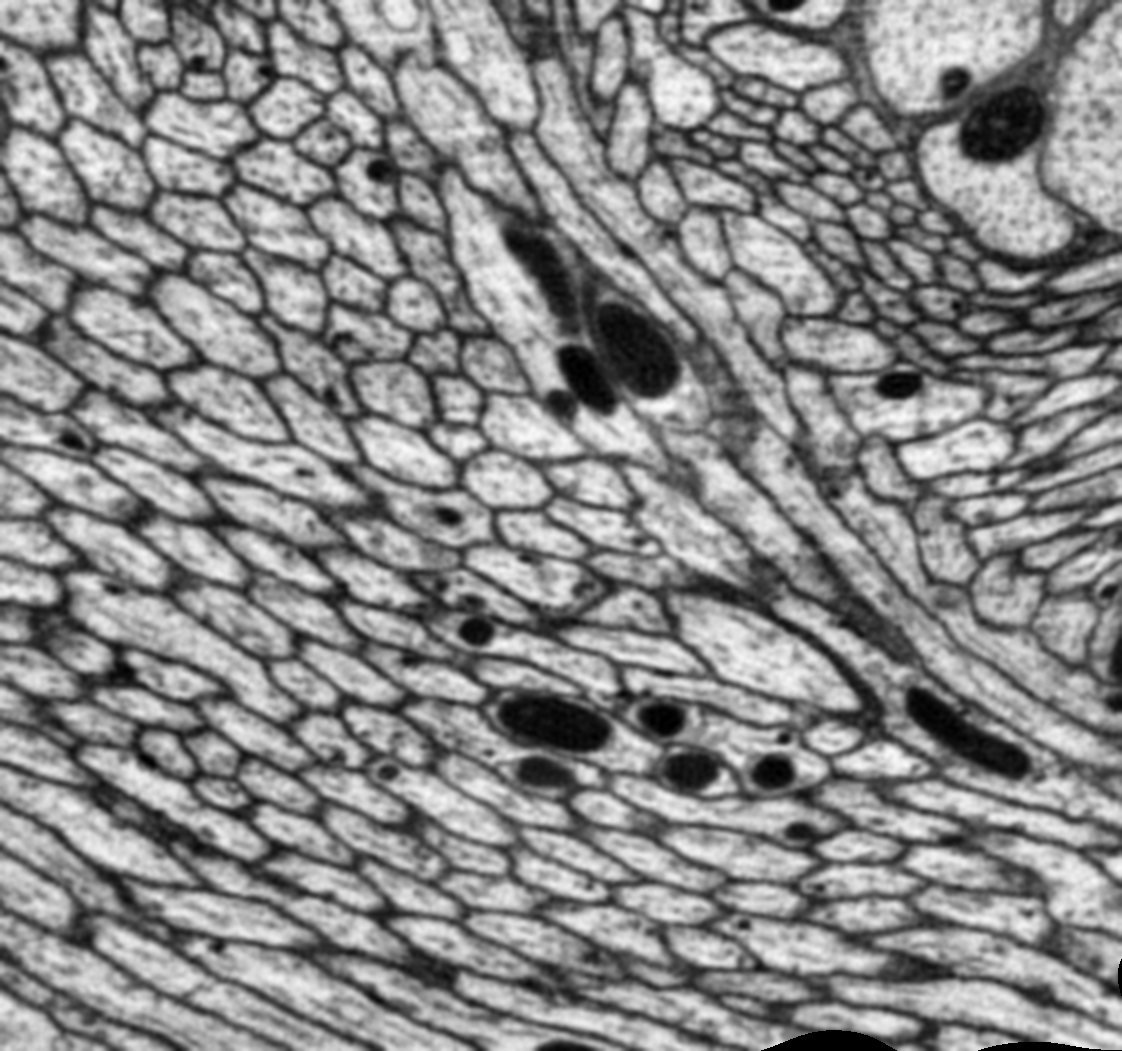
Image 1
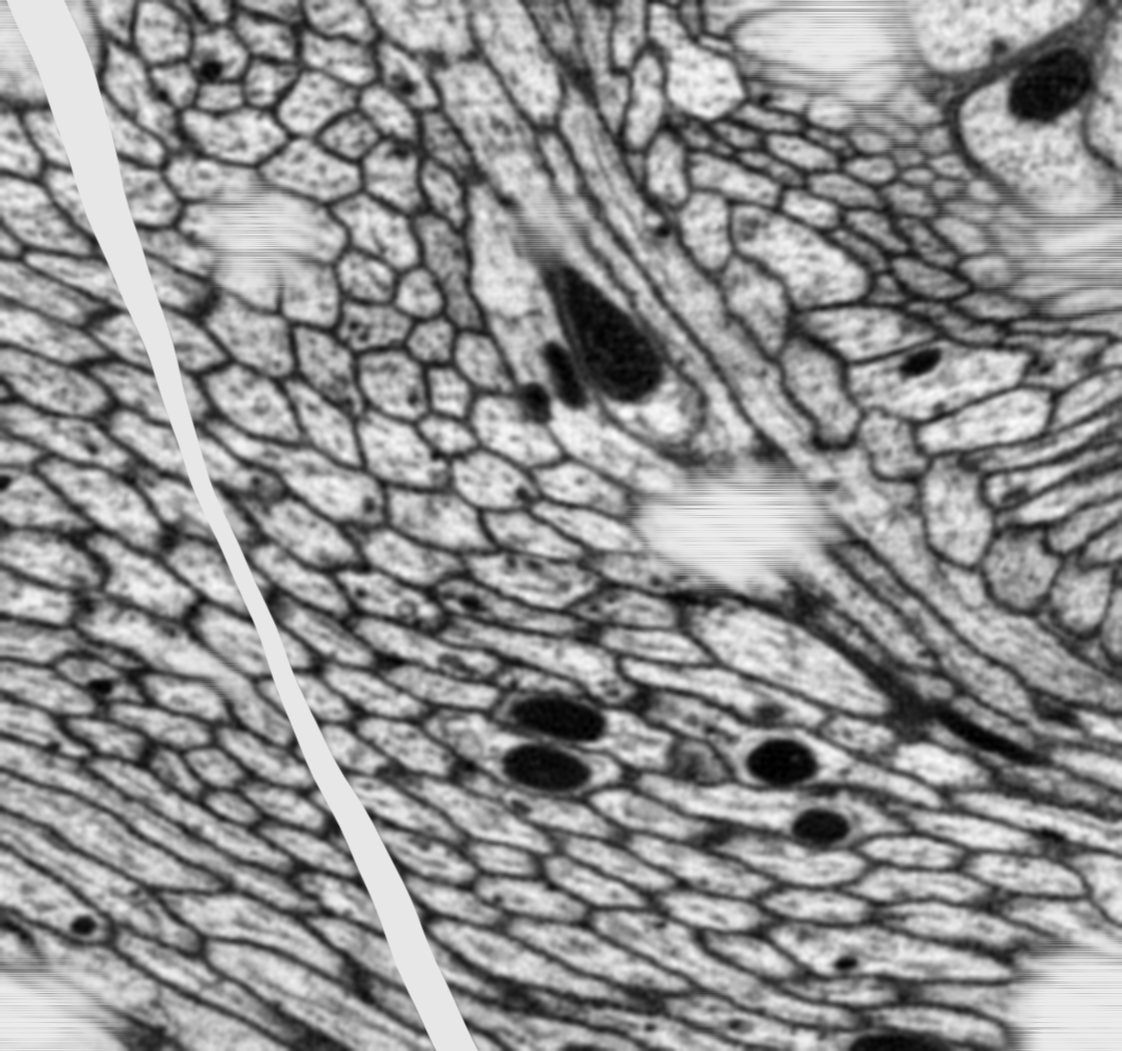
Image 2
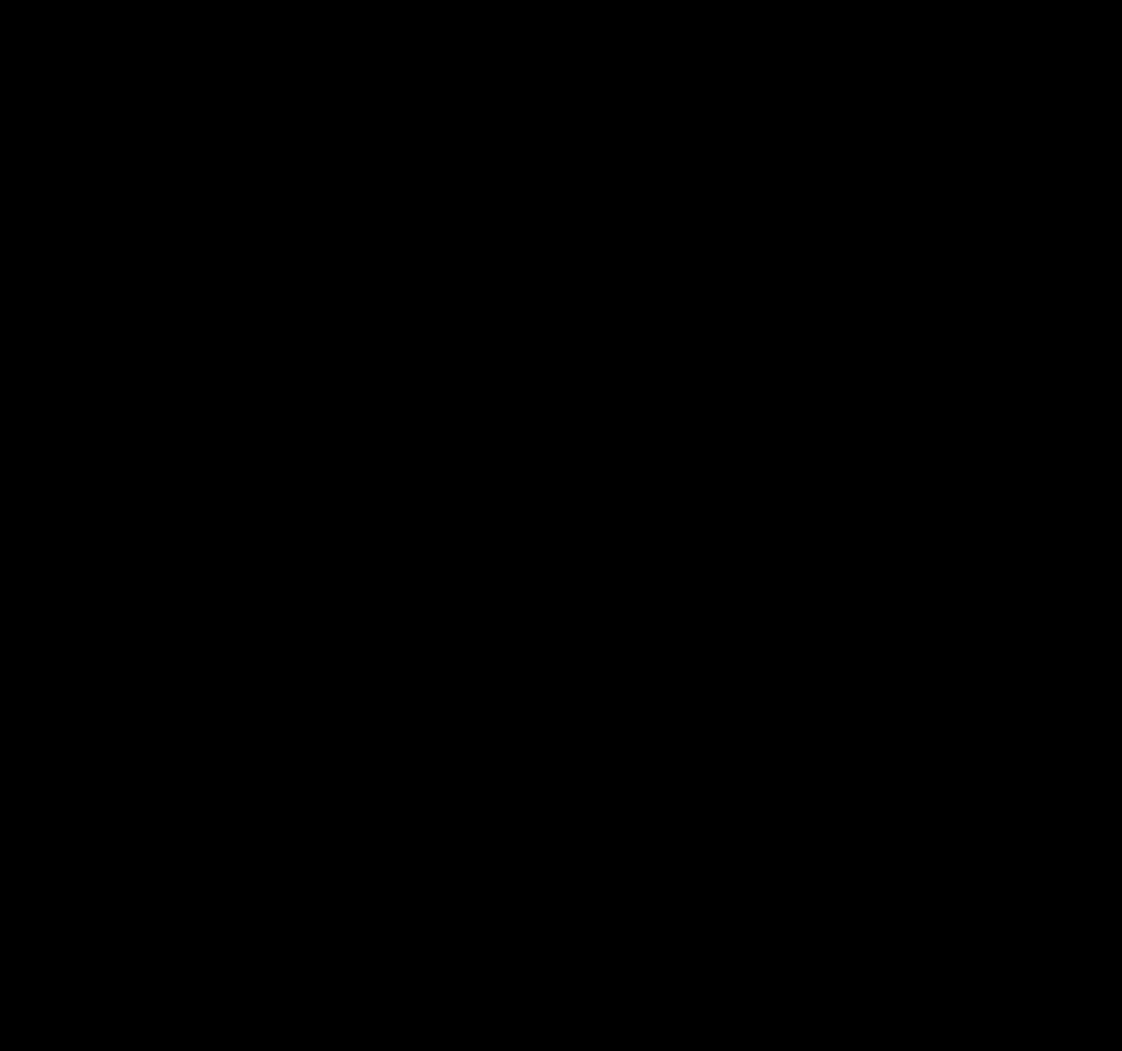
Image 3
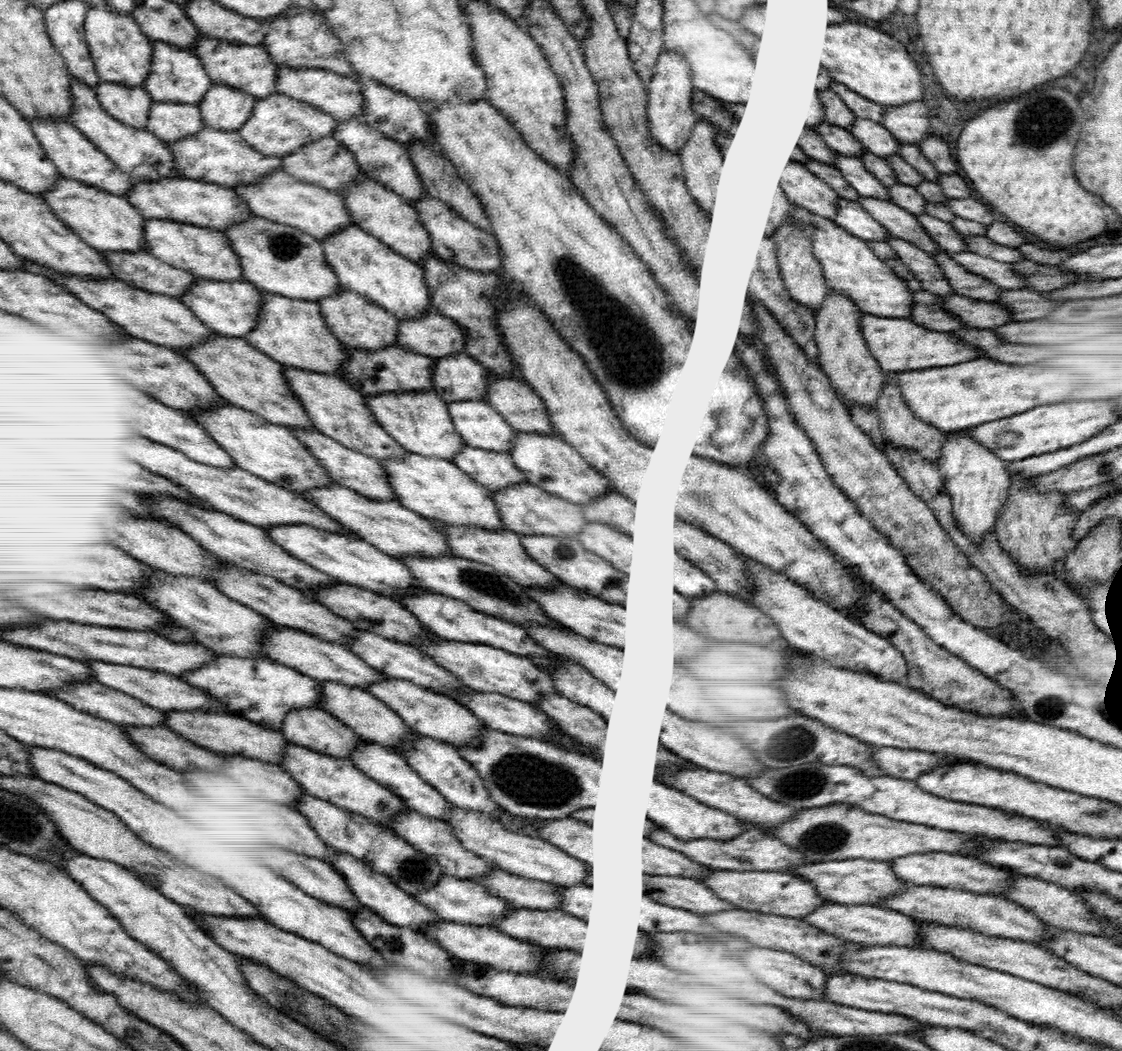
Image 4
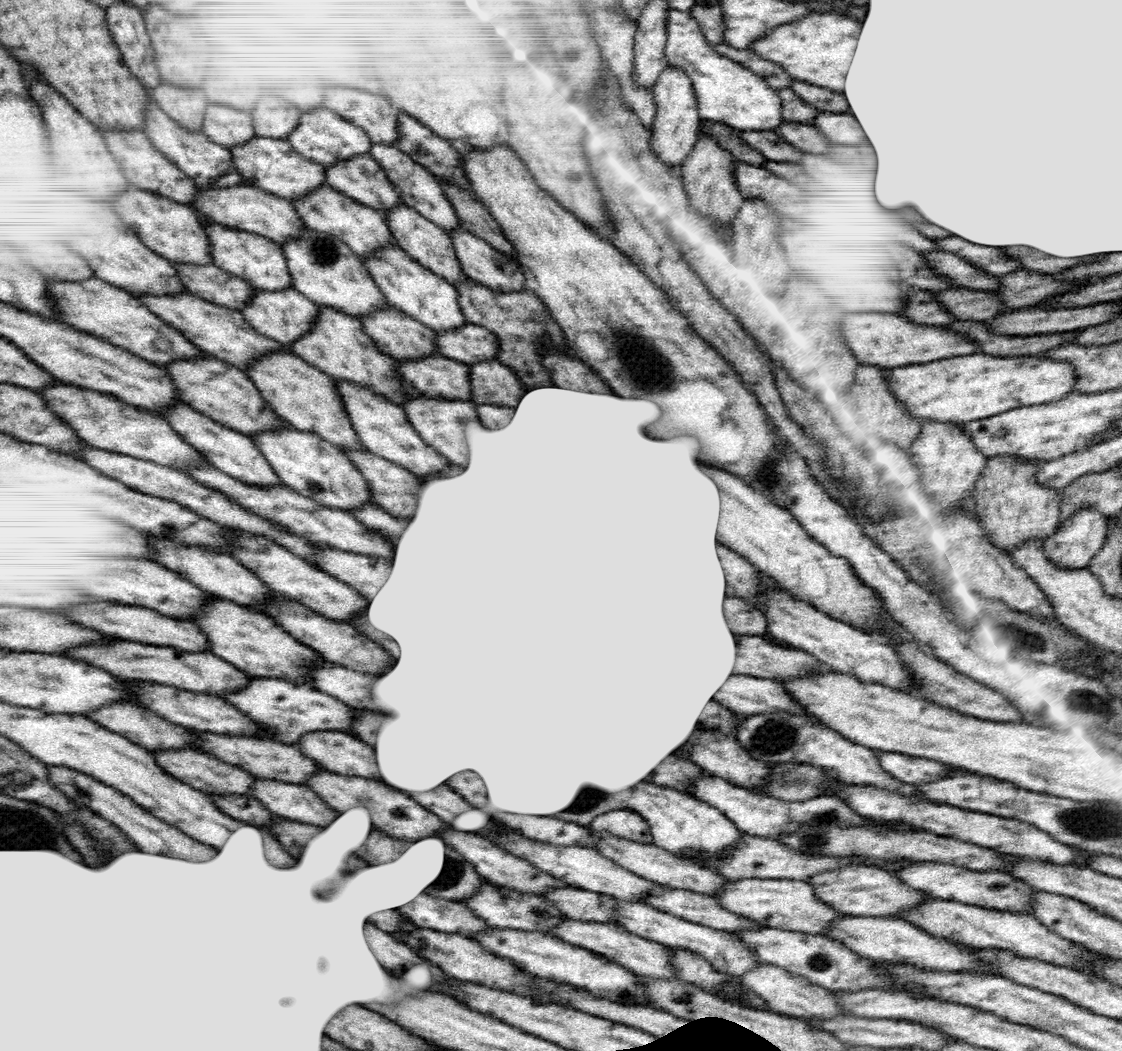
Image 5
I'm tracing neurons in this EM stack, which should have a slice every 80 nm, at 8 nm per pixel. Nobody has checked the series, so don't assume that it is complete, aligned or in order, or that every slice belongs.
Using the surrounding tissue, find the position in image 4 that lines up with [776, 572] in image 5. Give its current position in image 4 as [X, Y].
[795, 581]

